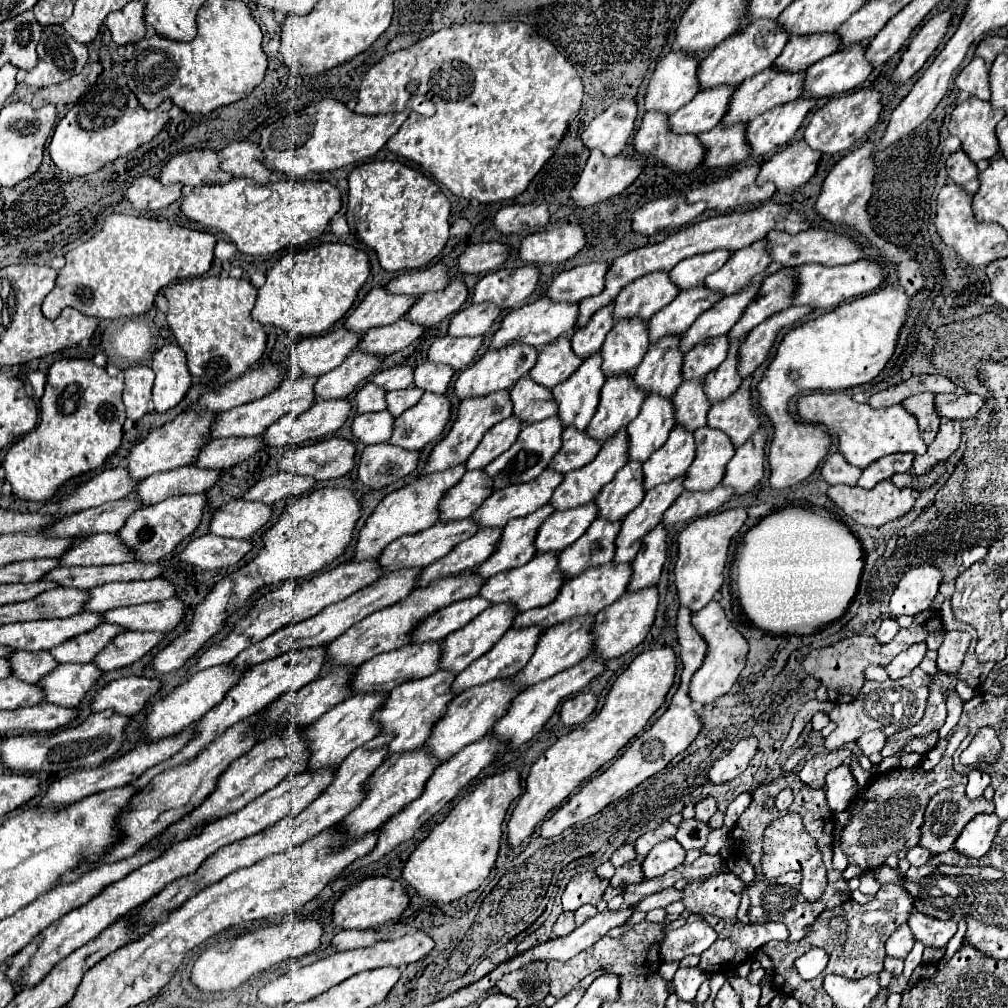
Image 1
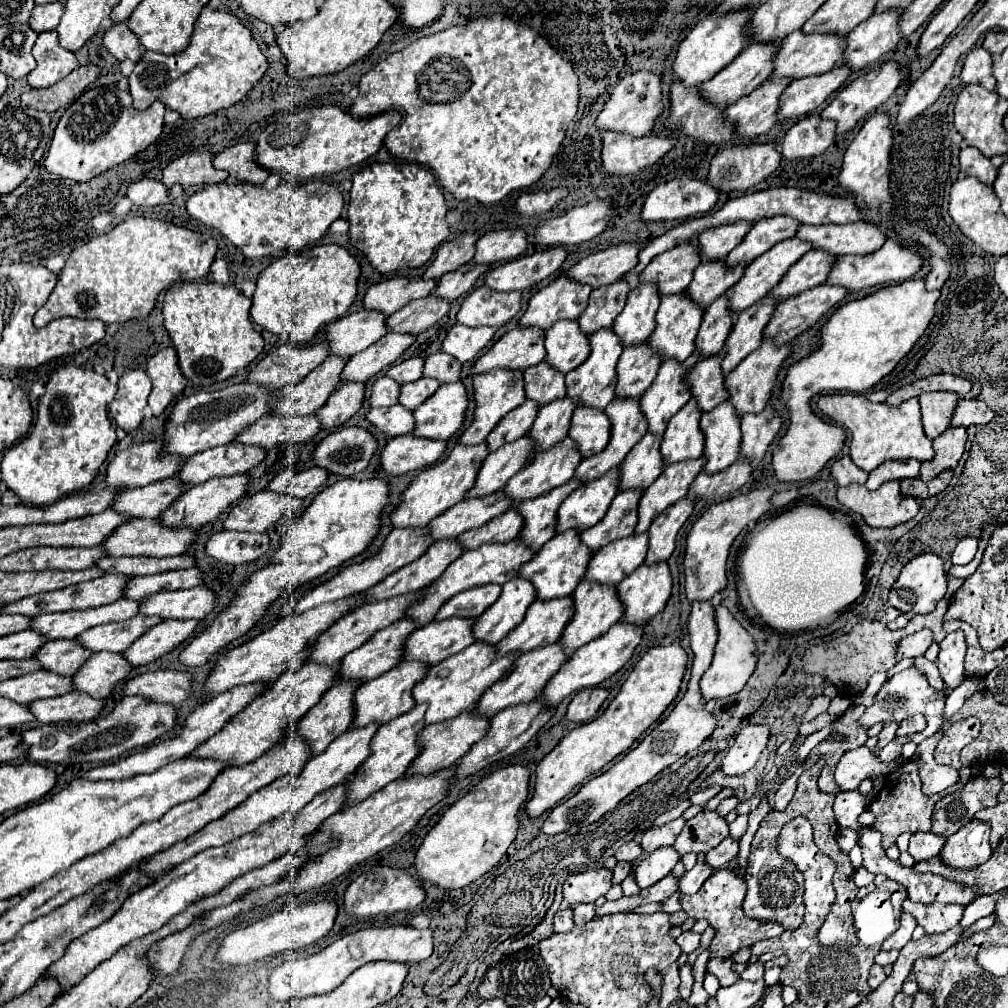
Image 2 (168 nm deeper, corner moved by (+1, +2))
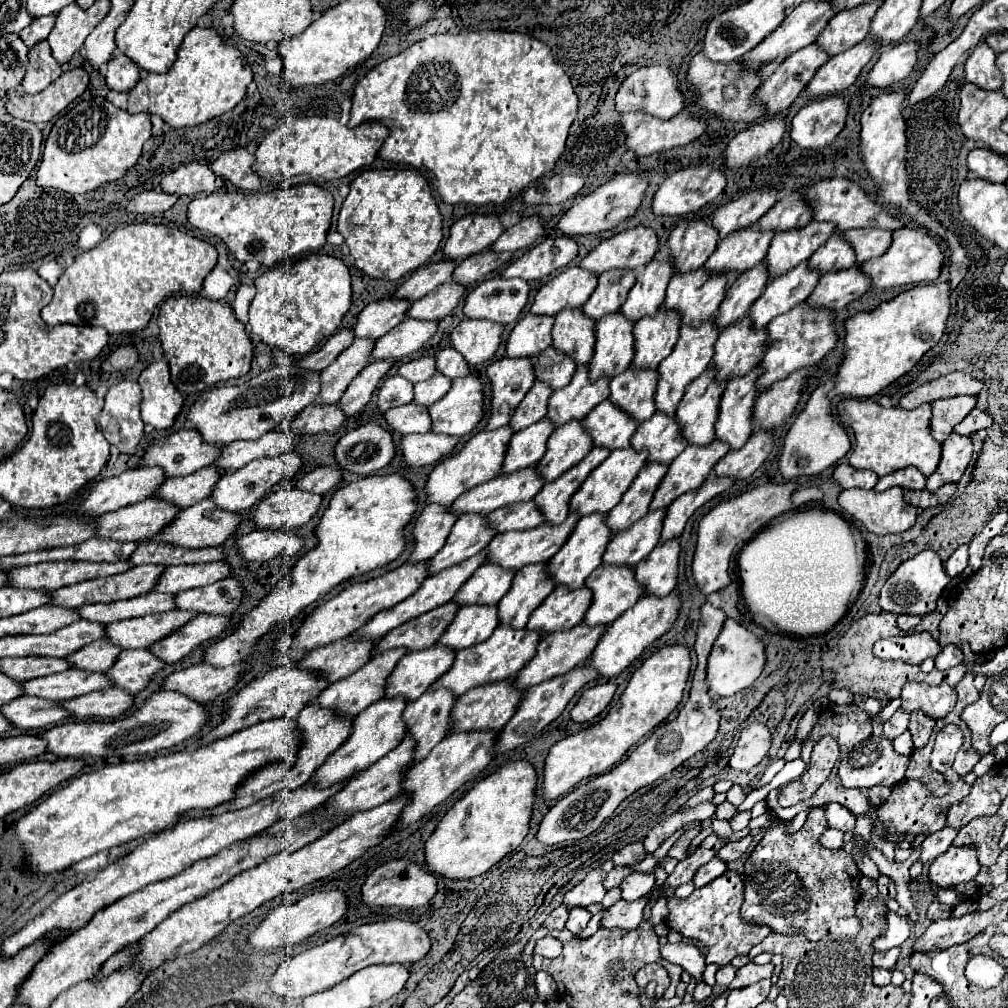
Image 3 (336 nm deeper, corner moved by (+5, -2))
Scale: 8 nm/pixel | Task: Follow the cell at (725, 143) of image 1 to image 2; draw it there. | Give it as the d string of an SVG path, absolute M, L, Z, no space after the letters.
M781 79L781 83L763 83L727 109L727 117L737 123L737 135L741 139L765 135L777 123L779 97L789 83L791 79Z

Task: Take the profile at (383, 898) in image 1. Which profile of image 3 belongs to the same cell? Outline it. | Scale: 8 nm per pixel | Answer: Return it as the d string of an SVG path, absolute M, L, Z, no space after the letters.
M393 859L373 871L361 887L361 899L367 907L401 907L401 909L415 909L429 903L429 899L437 891L435 875L417 867L413 861L407 859Z

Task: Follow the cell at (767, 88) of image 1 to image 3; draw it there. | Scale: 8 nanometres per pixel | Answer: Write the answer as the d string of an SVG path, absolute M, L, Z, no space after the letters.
M857 7L857 11L841 11L835 15L825 29L817 35L817 45L829 55L835 57L857 43L861 43L869 33L869 15L877 7Z

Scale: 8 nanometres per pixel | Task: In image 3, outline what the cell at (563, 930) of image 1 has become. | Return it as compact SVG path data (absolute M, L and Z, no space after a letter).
M561 905L561 907L557 907L547 919L545 919L545 927L547 929L565 929L565 923L567 923L567 913L569 913L569 909L565 907L565 905Z

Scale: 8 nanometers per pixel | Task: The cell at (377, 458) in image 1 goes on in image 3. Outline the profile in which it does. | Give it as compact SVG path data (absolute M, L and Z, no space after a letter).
M435 433L403 435L403 439L401 439L403 461L409 467L435 465L435 463L439 463L441 459L445 459L453 451L457 441L459 441L457 437L435 435Z

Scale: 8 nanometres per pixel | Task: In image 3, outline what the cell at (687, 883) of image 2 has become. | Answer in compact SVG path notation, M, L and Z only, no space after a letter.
M713 857L709 863L705 863L703 867L699 867L699 869L697 869L697 873L695 873L695 877L693 877L693 883L695 883L695 887L699 889L699 887L707 885L709 881L717 879L719 875L723 875L725 871L727 871L727 865L725 865L725 863L721 863L721 859Z

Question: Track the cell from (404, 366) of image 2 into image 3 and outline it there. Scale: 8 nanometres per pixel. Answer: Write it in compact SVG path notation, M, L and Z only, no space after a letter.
M427 355L427 357L421 357L421 359L413 359L413 361L401 363L397 367L397 375L405 377L411 383L425 381L425 379L429 379L429 377L435 375L435 359Z

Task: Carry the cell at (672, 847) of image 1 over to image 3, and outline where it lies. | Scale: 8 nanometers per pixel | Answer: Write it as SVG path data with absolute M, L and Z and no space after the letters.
M633 871L627 875L627 879L621 883L621 893L627 901L637 901L645 893L649 893L655 885L655 873L653 871Z

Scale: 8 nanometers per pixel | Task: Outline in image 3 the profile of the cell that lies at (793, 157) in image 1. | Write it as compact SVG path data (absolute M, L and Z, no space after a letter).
M829 97L805 105L791 121L791 139L801 149L821 149L829 145L845 125L847 103Z

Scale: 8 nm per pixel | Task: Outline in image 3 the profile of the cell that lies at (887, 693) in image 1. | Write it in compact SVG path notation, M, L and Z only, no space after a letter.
M907 683L901 693L901 711L921 711L931 719L945 717L957 701L957 693L949 685L929 687L925 683Z

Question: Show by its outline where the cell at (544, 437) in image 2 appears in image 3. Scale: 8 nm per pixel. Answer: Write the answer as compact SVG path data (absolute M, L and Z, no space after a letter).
M579 367L571 379L571 383L563 389L557 389L549 397L547 419L561 427L573 419L583 419L597 403L609 395L609 383L601 379L601 383L589 383L585 379L585 367Z

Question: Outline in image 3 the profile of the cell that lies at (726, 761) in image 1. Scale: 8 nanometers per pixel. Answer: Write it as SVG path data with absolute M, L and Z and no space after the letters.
M753 723L743 729L737 747L729 759L729 767L737 771L749 771L767 755L769 747L771 731L761 723Z

